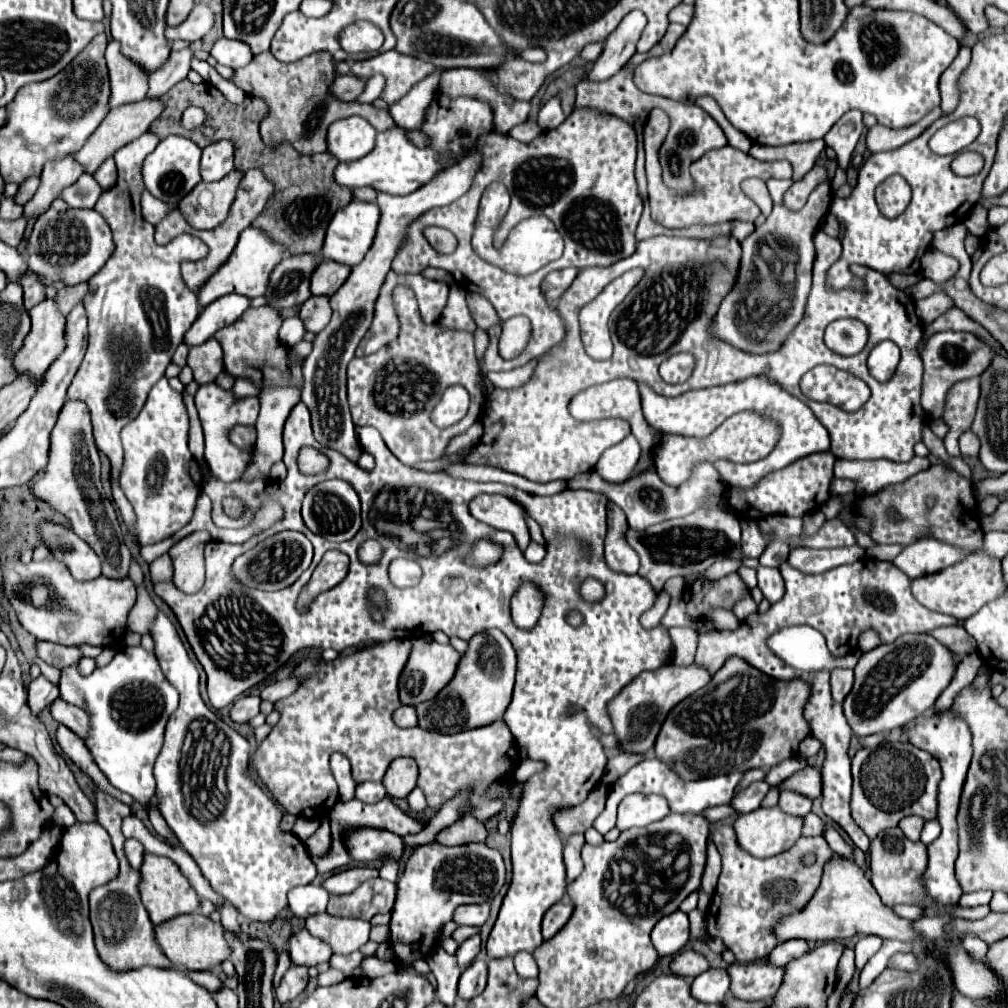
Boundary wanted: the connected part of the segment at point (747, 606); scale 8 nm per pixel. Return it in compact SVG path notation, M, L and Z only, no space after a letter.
M745 594L741 600L737 600L735 602L735 606L733 606L733 614L739 618L739 620L745 620L745 616L749 616L749 614L753 614L757 610L757 604L753 602L753 598L749 596L749 594Z

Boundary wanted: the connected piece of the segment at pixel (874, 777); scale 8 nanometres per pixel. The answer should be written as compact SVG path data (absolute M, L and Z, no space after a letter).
M897 742L883 744L877 748L861 748L851 758L853 770L853 798L851 798L851 816L863 828L863 832L873 838L885 828L895 828L901 818L905 816L921 816L925 820L937 818L937 784L941 780L941 766L939 762L929 756L929 752L915 748L911 742Z

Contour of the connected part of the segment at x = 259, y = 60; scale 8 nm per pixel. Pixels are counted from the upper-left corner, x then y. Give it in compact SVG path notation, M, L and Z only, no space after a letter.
M263 52L255 56L251 64L235 70L233 82L247 94L265 100L269 106L269 114L261 120L261 130L281 130L281 138L289 142L299 154L319 154L327 150L327 128L331 122L361 114L365 118L373 118L377 128L383 132L385 128L395 126L393 118L387 110L375 108L373 104L361 104L357 100L343 102L337 100L331 92L331 84L335 80L335 60L329 52L311 54L299 62L283 64L271 52Z

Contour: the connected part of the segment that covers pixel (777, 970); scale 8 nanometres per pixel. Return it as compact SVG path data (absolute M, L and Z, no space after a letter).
M747 962L731 964L727 968L731 976L731 994L739 1000L763 1000L769 1002L777 994L785 968L769 962Z

